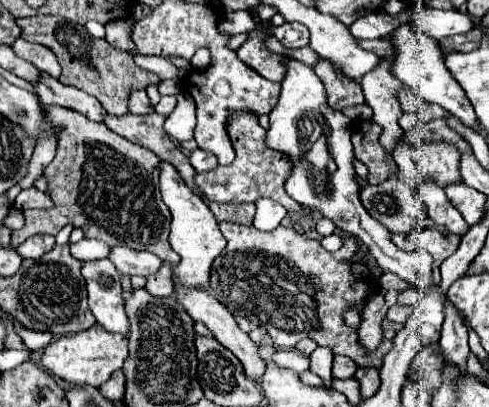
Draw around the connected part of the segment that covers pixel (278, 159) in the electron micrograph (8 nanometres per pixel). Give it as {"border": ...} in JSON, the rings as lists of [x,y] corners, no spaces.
{"border":[[[247,113],[237,115],[229,125],[229,133],[231,133],[233,149],[237,153],[235,161],[231,165],[215,167],[213,171],[199,173],[195,177],[195,183],[207,195],[207,201],[247,203],[247,201],[255,201],[259,197],[269,197],[269,199],[285,205],[287,211],[307,213],[307,209],[299,209],[299,205],[287,197],[285,179],[287,179],[287,169],[291,169],[291,165],[287,165],[287,157],[283,157],[283,153],[275,153],[275,151],[265,147],[263,127],[259,125],[257,117],[247,115]]]}

